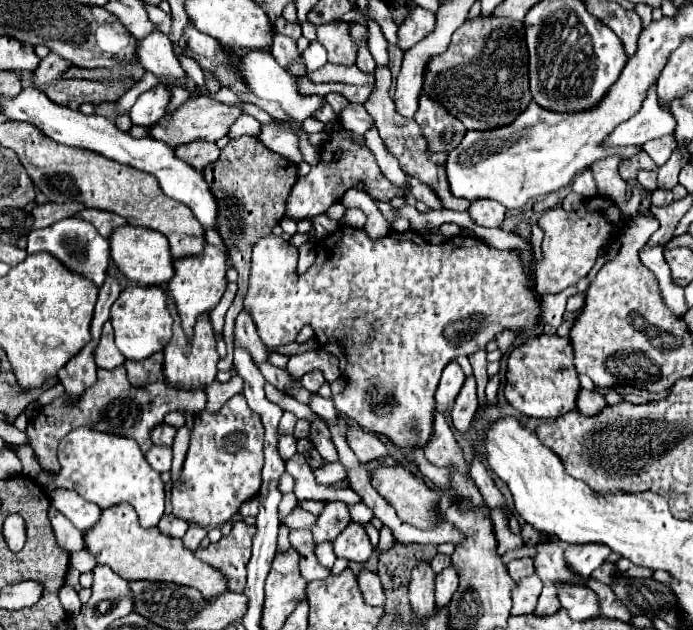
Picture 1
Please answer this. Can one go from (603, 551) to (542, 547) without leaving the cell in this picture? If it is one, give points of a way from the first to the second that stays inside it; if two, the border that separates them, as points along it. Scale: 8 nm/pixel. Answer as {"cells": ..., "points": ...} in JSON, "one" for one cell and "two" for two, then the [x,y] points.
{"cells":"two","points":[[564,544],[564,555],[566,565],[569,565],[570,569],[573,569],[574,573],[577,573],[580,577],[589,578]]}

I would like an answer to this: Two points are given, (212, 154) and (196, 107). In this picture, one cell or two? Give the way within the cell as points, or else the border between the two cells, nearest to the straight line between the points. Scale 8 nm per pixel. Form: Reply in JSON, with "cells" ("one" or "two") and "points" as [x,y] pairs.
{"cells":"two","points":[[175,149],[178,145],[184,143],[191,143],[198,140],[216,142]]}

